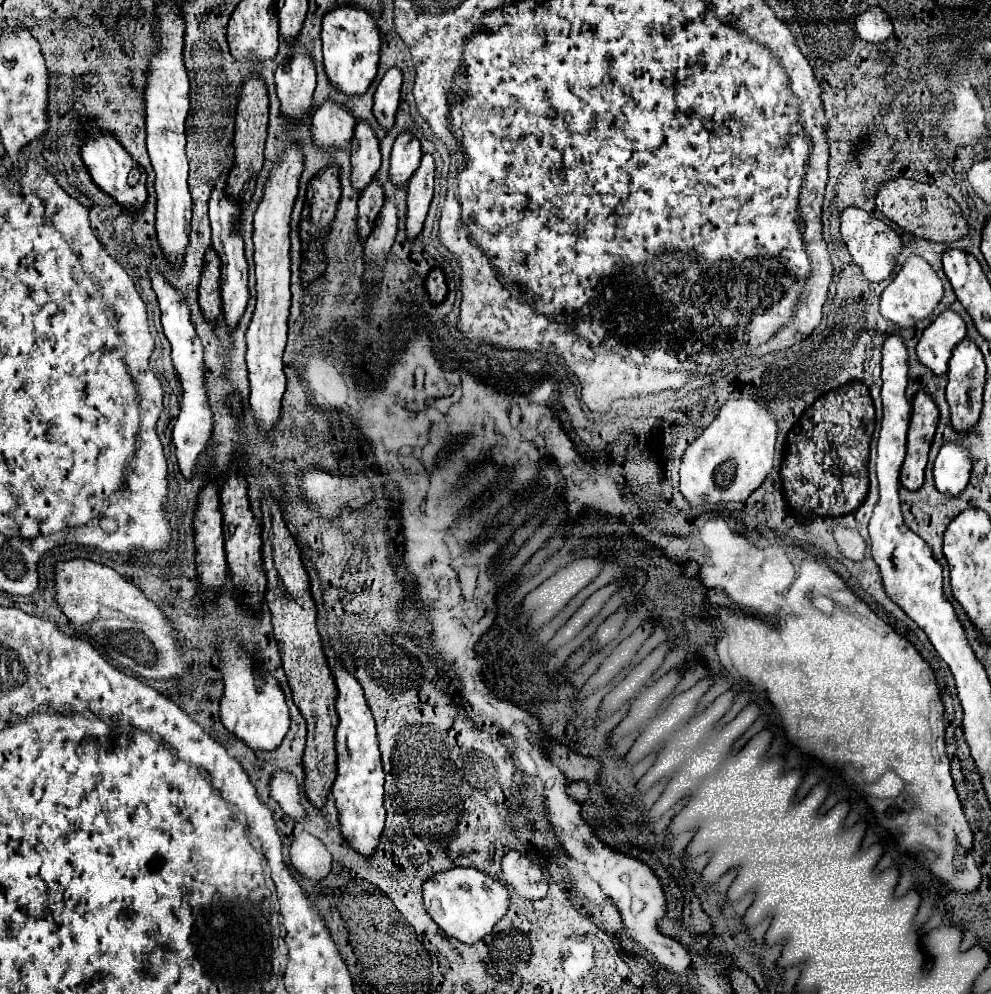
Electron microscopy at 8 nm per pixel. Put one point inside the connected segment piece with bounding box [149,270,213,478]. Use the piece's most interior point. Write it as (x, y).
(193, 429)

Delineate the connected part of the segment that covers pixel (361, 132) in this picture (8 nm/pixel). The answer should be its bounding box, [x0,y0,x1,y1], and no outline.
[351,122,381,192]

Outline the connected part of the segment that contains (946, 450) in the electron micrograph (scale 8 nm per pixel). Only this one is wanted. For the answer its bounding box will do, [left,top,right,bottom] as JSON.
[933,442,971,496]

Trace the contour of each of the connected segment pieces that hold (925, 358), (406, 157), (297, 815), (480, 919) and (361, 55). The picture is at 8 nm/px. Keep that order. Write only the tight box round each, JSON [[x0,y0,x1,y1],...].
[[917,310,967,376],[389,132,421,188],[271,772,303,820],[423,868,511,944],[323,6,379,96]]

